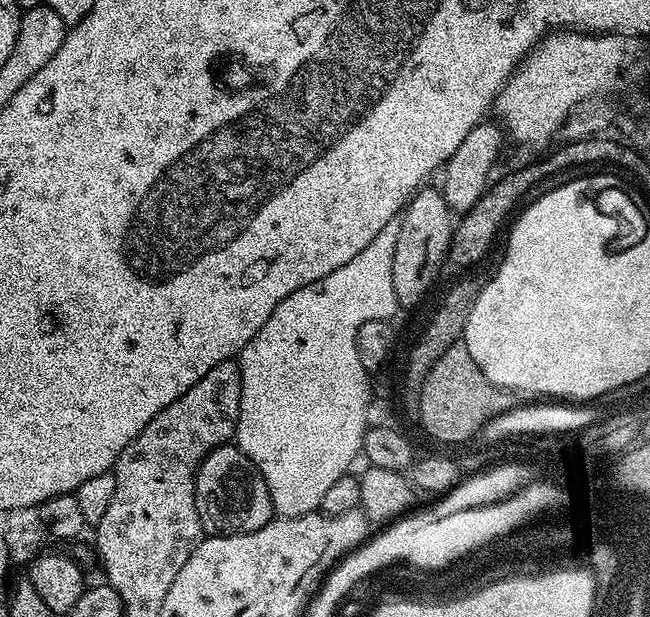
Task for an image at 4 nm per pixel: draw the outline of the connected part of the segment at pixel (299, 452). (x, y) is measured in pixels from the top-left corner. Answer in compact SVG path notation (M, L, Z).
M399 219L386 222L386 226L382 226L382 230L378 230L374 242L370 242L370 246L366 246L366 250L354 254L354 258L350 258L350 262L346 262L346 266L338 266L338 270L334 270L334 274L326 274L326 278L318 278L318 282L310 282L310 286L302 286L298 290L294 290L294 294L282 298L282 302L278 302L278 306L274 306L274 314L270 314L270 318L266 318L262 330L258 330L258 334L254 334L254 338L250 338L250 342L240 351L238 363L242 378L242 398L240 399L240 413L238 414L234 443L262 474L262 478L270 490L272 511L277 517L305 516L307 512L317 511L322 498L326 498L326 490L330 490L330 486L334 486L334 482L338 482L343 476L349 475L353 471L352 463L355 462L356 456L358 460L361 455L364 434L369 429L369 426L364 422L364 412L374 395L374 389L368 385L370 373L366 370L366 366L362 366L362 361L358 359L358 330L362 330L362 326L366 326L366 322L391 321L392 315L398 312L396 295L394 294L394 246L398 242L399 229Z

